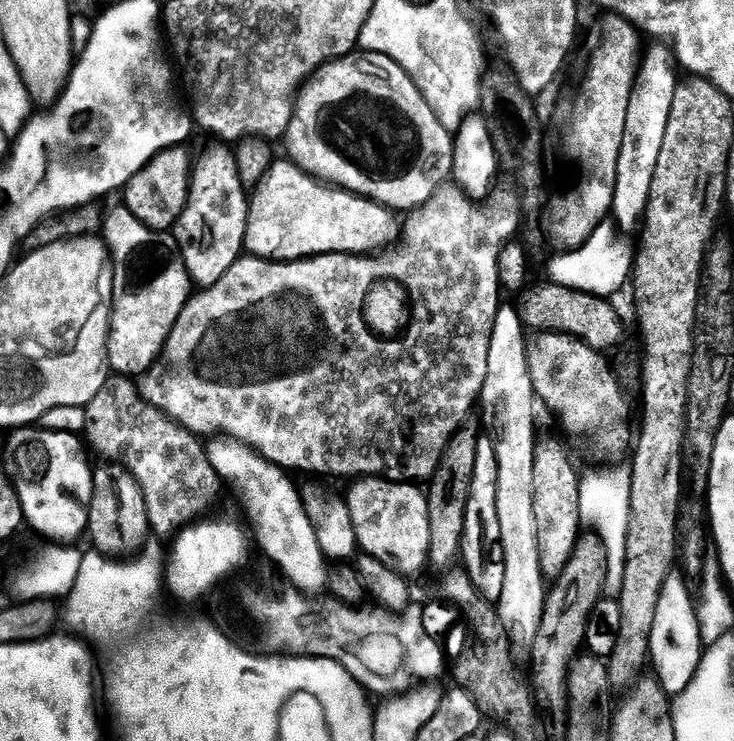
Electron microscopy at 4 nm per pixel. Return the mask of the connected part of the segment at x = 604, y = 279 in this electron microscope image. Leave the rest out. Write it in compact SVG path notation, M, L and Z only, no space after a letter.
M610 220L601 222L583 245L565 251L564 256L553 260L549 279L568 289L578 289L594 296L611 297L622 290L627 278L629 281L634 266L634 250L630 246L618 244L617 225Z

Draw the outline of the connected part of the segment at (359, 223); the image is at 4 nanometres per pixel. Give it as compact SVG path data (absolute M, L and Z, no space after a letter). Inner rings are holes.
M277 159L262 182L257 184L248 201L248 225L244 247L253 256L261 260L275 260L287 262L290 260L306 260L314 256L328 256L332 252L353 254L352 252L366 252L376 254L385 249L392 235L397 235L398 224L392 221L393 213L384 205L357 195L355 192L345 191L341 187L329 186L315 176L310 176L292 160Z

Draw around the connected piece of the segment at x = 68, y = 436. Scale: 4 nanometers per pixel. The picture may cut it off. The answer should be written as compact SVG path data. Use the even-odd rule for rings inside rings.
M36 426L17 428L9 436L12 437L8 440L6 464L16 485L27 527L49 536L49 541L71 545L76 542L72 540L87 533L88 506L92 503L94 468L88 465L85 441L75 432L47 431Z

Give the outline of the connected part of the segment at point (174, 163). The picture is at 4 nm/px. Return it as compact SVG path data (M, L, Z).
M171 147L158 153L144 168L138 170L123 189L123 207L130 209L153 233L160 234L175 229L178 218L188 205L190 187L190 160L188 164L187 147Z

